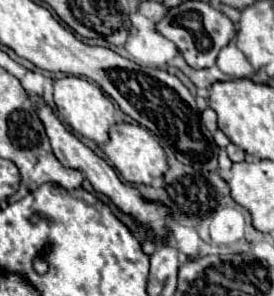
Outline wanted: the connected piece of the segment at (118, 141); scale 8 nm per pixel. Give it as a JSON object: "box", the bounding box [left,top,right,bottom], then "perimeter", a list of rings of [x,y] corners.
{"box":[101,124,167,184],"perimeter":[[[113,124],[109,128],[109,142],[101,150],[129,184],[151,184],[153,178],[159,178],[167,170],[167,156],[157,136],[139,124]]]}

